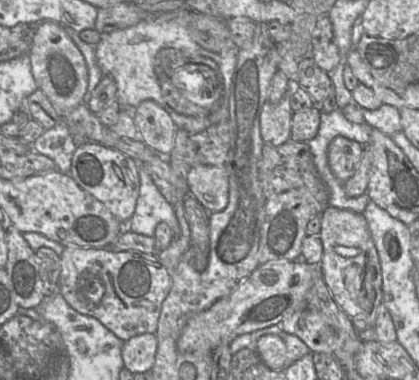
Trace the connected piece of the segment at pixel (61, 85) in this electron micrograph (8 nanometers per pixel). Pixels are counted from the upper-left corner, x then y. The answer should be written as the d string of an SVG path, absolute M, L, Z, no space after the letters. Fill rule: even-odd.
M54 21L38 24L28 56L38 88L47 95L59 114L86 101L88 68L83 54L61 24Z

